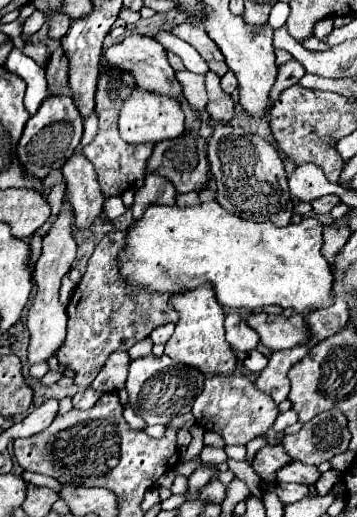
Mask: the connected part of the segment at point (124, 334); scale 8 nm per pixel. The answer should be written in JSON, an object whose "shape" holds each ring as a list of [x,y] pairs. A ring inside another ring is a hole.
{"shape":[[[109,232],[99,246],[95,248],[93,256],[89,258],[87,272],[83,274],[81,282],[77,284],[69,306],[69,328],[67,340],[57,350],[57,360],[65,364],[67,370],[75,372],[75,384],[85,390],[97,376],[97,372],[105,366],[105,360],[119,350],[129,350],[133,344],[145,340],[153,328],[165,322],[177,322],[179,314],[169,304],[167,296],[157,296],[149,292],[141,292],[135,298],[125,294],[125,282],[117,268],[117,252],[125,244],[125,232]]]}

